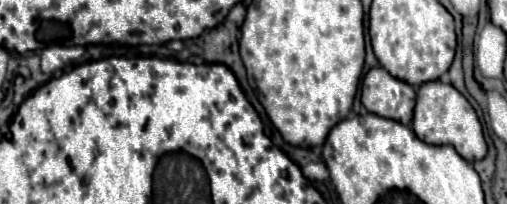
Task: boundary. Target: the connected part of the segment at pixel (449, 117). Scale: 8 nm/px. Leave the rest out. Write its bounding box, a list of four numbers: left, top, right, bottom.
[412,80,488,162]

